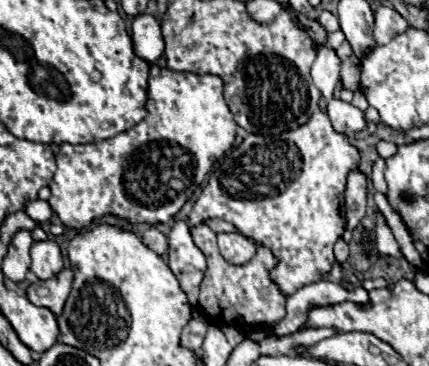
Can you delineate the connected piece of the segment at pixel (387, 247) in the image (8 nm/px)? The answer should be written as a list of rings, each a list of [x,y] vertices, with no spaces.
[[[378,211],[376,213],[376,227],[374,227],[374,233],[376,233],[376,247],[382,255],[388,255],[388,257],[394,257],[394,259],[400,259],[402,253],[400,253],[400,247],[394,239],[394,233],[392,229],[388,227],[386,223],[386,217]]]

